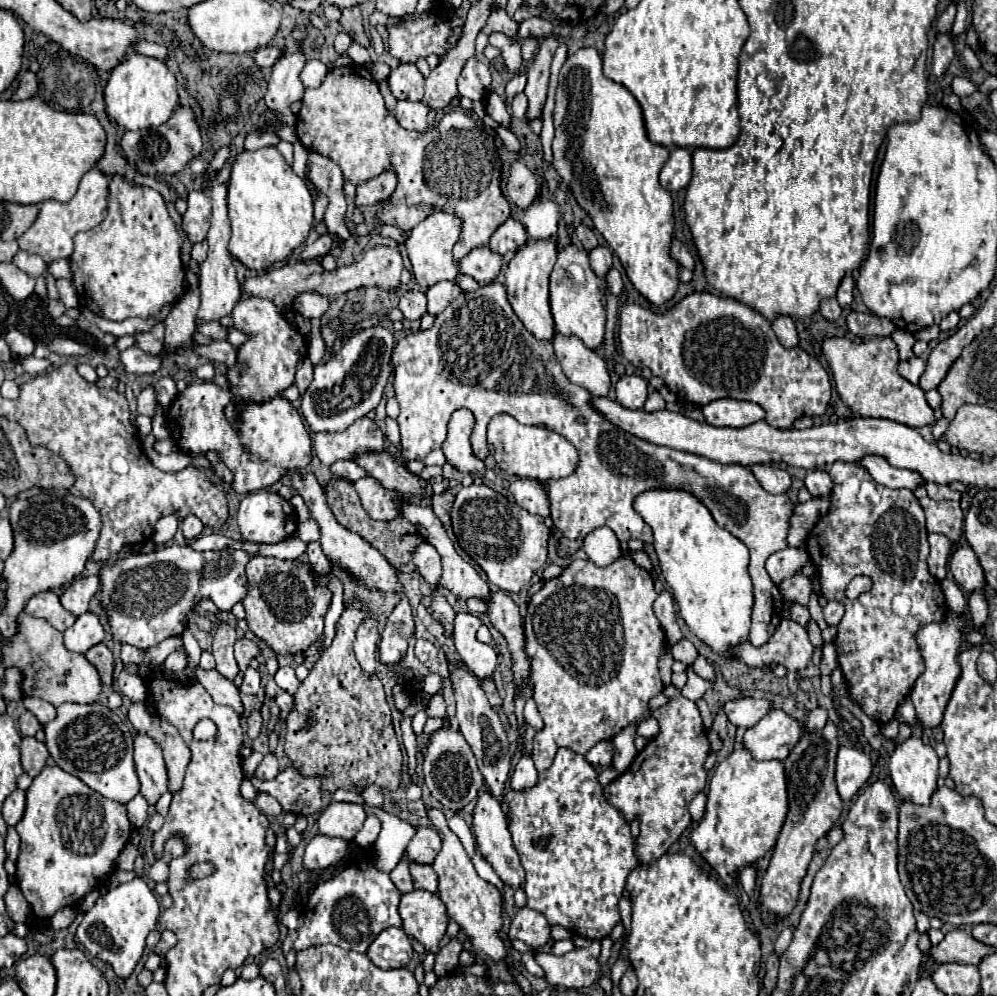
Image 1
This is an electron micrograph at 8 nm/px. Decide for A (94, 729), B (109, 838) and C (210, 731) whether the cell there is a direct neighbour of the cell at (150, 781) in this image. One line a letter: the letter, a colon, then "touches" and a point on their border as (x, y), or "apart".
A: touches (134, 764)
B: apart
C: apart

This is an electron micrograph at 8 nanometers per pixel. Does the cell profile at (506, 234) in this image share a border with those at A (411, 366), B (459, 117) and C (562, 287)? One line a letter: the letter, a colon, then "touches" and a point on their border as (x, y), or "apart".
A: apart
B: touches (496, 229)
C: apart

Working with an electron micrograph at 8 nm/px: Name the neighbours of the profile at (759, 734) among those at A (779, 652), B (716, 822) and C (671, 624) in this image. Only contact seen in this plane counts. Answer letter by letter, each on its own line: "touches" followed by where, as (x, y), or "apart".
A: apart
B: touches (762, 759)
C: apart

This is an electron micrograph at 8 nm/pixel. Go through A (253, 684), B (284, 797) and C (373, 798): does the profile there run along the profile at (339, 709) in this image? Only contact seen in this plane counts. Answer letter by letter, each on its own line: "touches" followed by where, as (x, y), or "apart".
A: apart
B: touches (310, 775)
C: touches (371, 784)

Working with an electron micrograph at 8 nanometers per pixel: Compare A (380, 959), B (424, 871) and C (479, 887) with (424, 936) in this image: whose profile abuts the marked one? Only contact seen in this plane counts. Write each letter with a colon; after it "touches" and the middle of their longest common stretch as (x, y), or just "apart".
A: touches (406, 933)
B: touches (426, 890)
C: touches (444, 905)

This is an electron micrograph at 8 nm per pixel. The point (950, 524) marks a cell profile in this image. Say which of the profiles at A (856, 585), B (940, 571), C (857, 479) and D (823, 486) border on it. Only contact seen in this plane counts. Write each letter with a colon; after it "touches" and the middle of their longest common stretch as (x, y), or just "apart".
A: apart
B: touches (944, 536)
C: touches (924, 516)
D: apart

